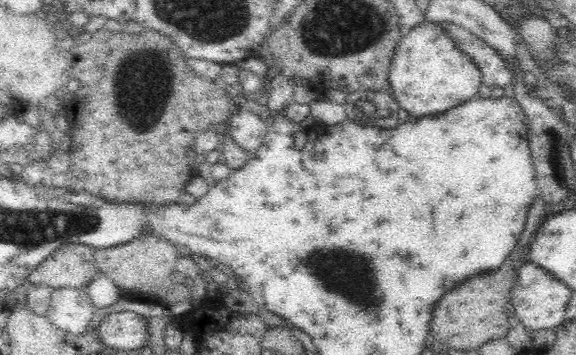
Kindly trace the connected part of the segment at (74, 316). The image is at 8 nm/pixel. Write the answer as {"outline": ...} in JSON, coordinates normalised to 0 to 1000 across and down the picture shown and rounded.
{"outline":[[[142,811],[92,817],[85,862],[80,893],[92,921],[123,941],[146,941],[149,918],[170,879],[153,823]]]}

